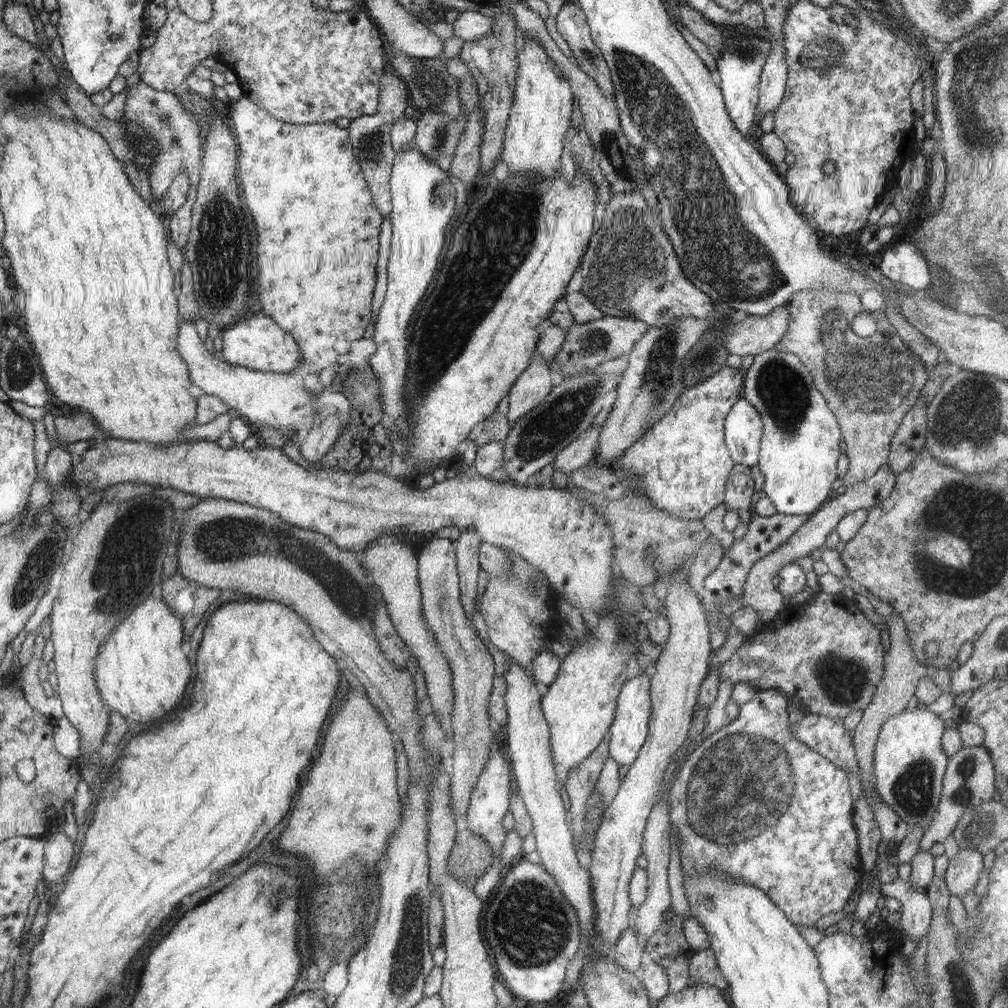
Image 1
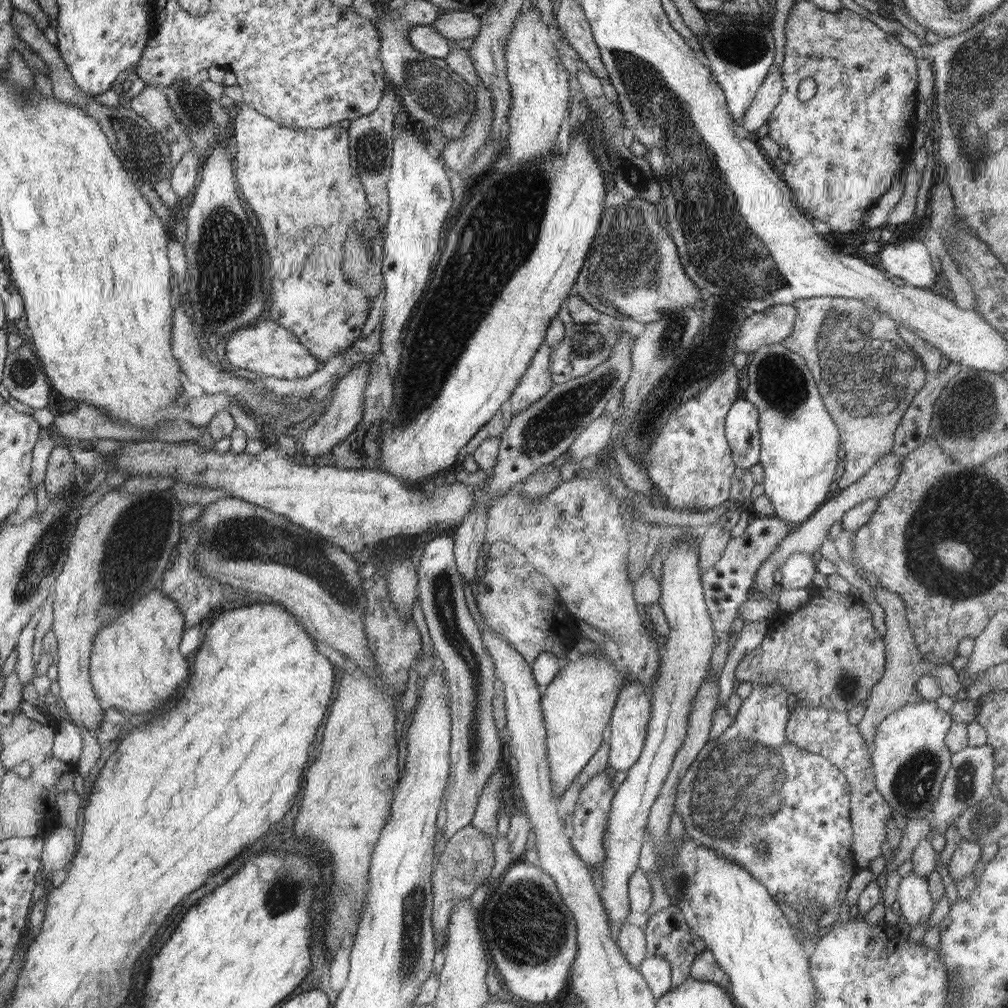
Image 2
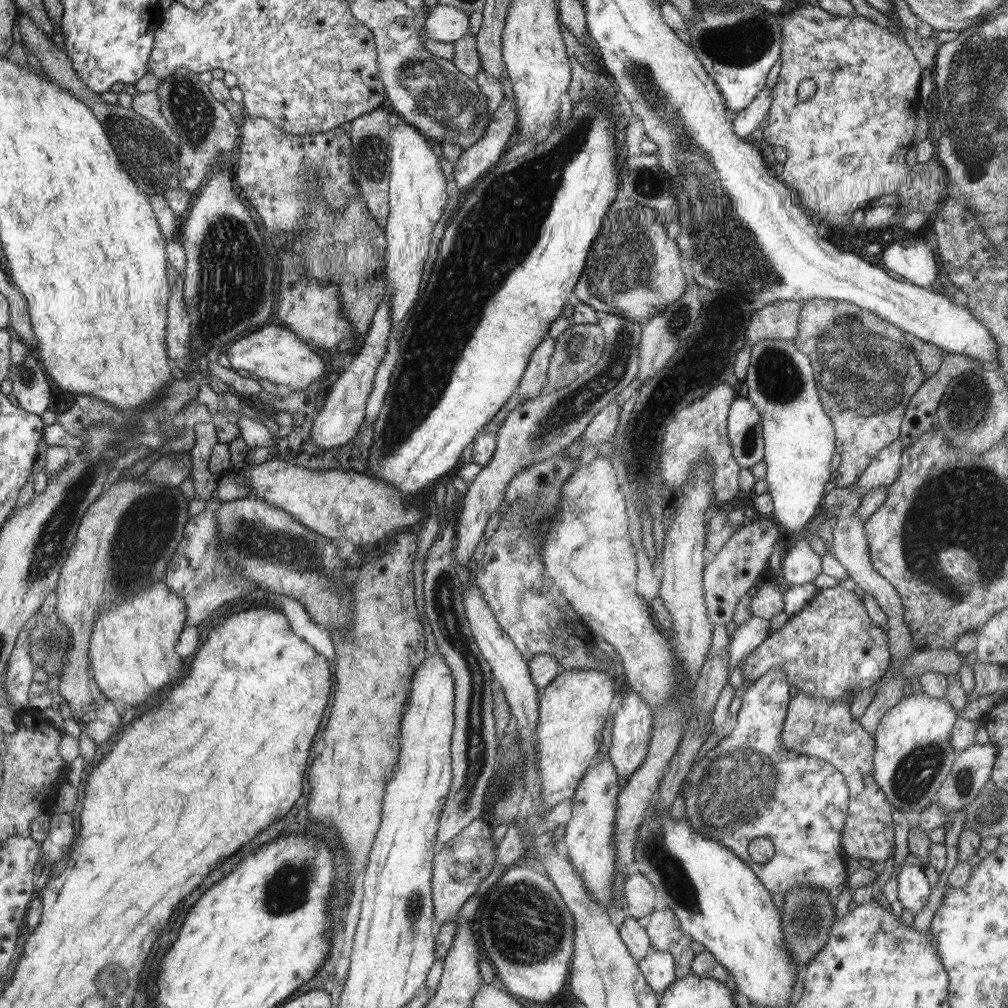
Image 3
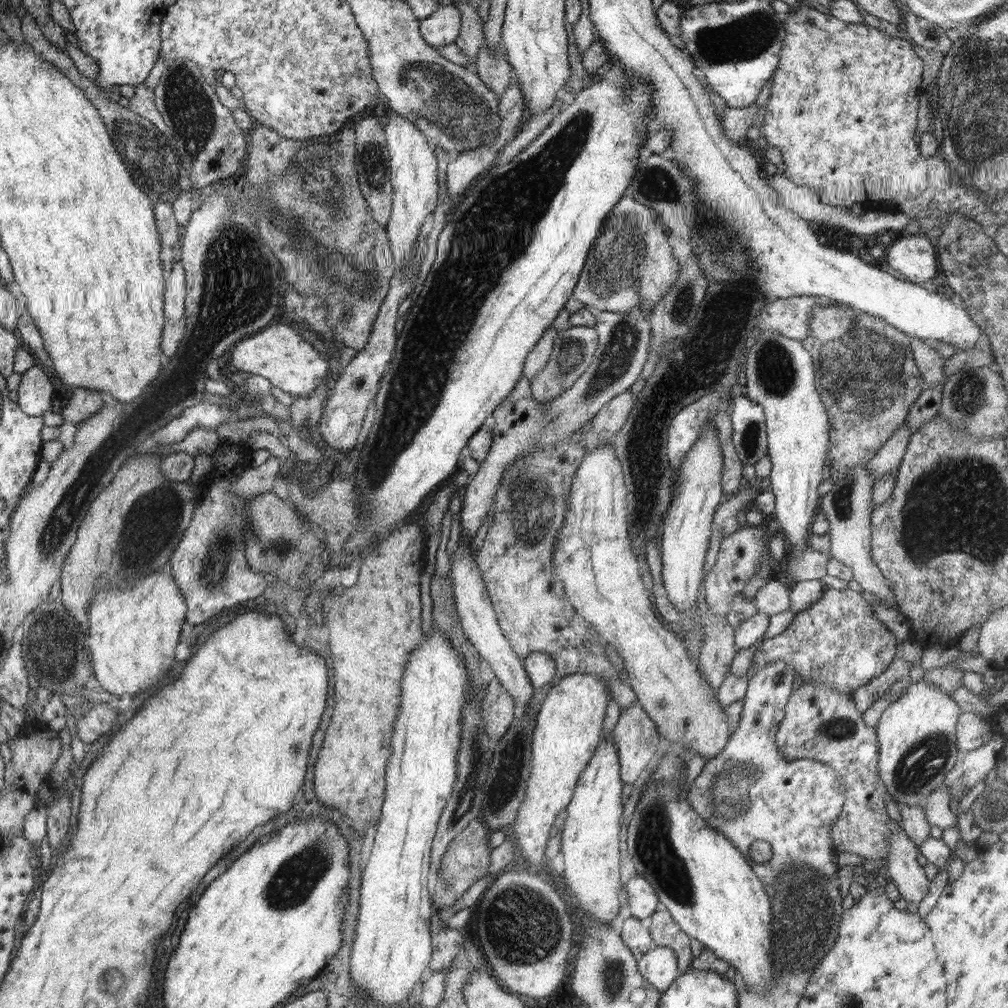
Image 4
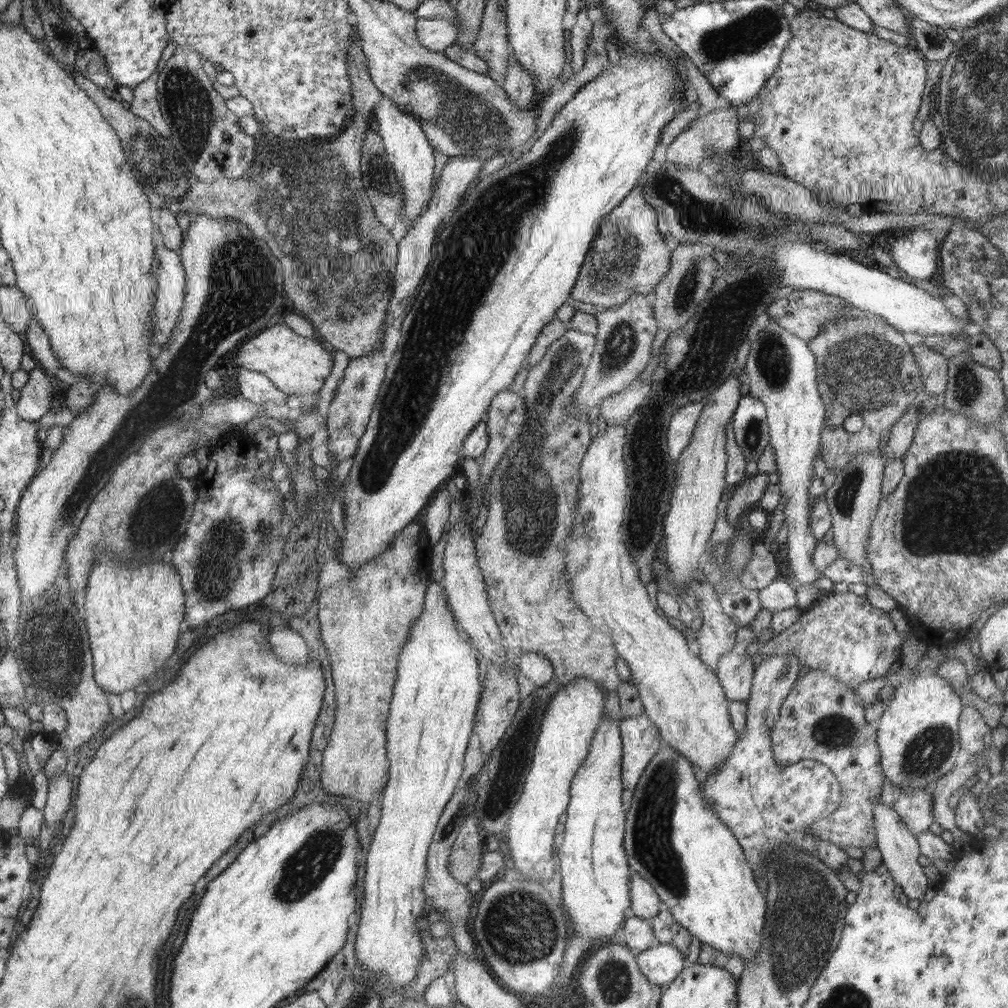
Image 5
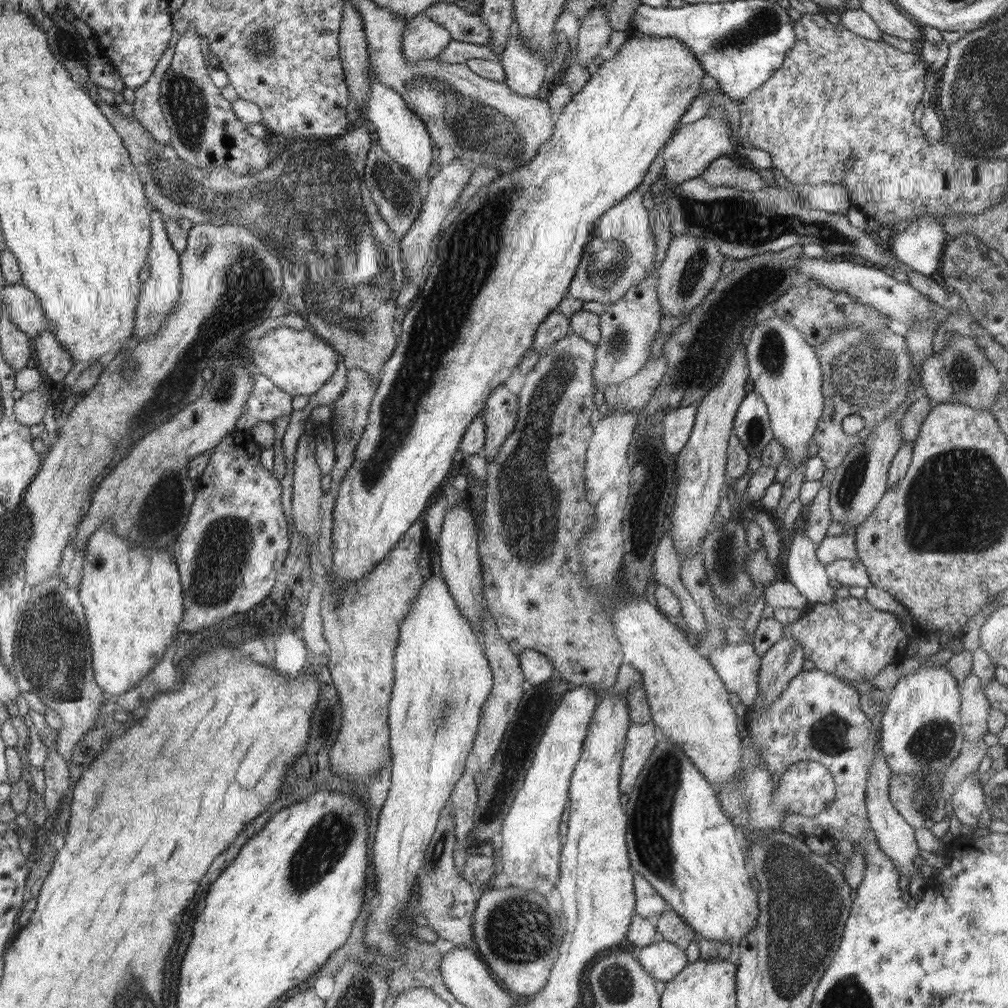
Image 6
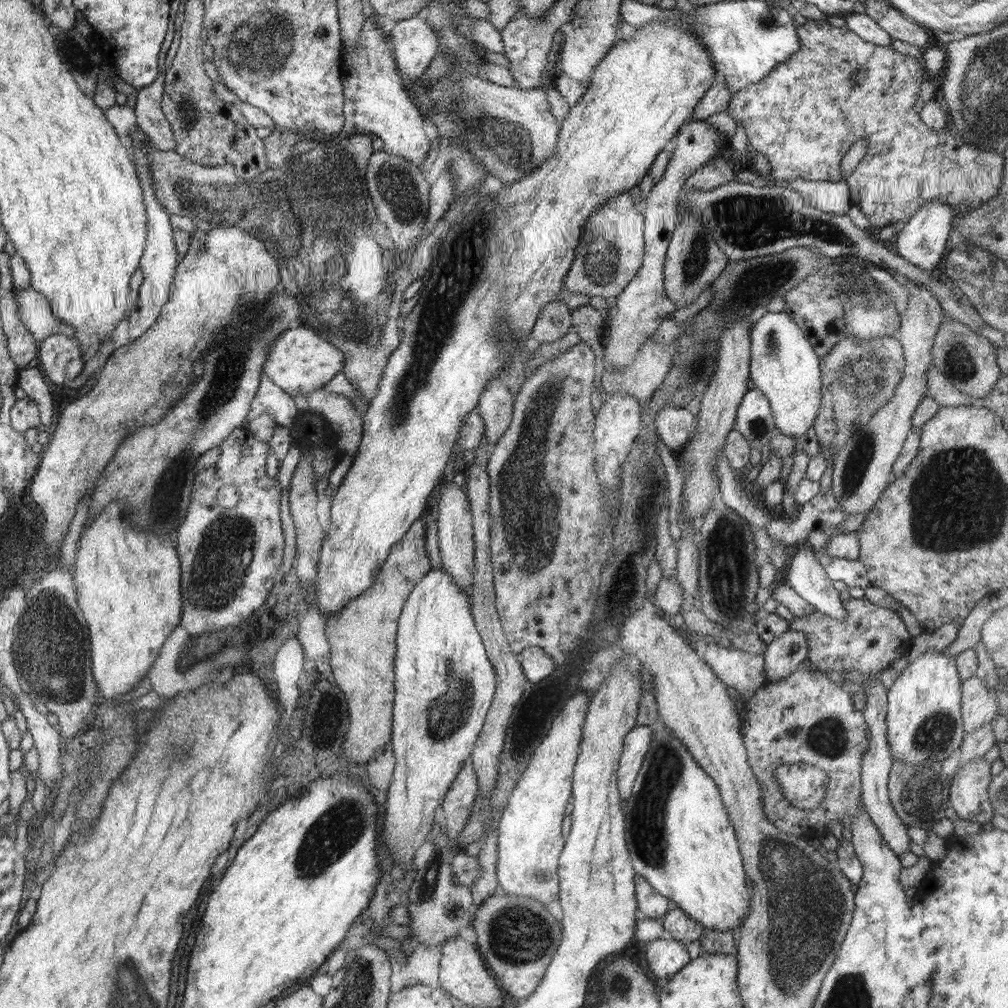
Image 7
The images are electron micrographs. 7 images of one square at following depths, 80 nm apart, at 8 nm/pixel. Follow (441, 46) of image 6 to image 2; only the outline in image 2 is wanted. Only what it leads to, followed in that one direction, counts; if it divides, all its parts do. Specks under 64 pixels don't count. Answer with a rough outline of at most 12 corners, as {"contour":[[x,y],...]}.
{"contour":[[438,9],[431,27],[446,40],[478,36],[476,13]]}

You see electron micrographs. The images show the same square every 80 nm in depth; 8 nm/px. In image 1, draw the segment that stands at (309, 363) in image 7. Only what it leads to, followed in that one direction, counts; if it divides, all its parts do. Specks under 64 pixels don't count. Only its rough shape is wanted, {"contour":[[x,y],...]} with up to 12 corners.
{"contour":[[262,312],[221,331],[226,362],[262,373],[301,366],[292,333]]}

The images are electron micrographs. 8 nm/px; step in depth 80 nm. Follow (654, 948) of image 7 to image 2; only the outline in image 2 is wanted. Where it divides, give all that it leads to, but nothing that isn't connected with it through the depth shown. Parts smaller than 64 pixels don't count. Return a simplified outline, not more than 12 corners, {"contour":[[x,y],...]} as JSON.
{"contour":[[648,955],[638,970],[656,999],[672,990],[665,958]]}

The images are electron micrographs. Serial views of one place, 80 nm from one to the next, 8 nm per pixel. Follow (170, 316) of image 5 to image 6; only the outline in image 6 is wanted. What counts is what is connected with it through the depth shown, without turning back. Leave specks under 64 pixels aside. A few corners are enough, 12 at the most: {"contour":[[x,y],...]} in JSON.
{"contour":[[148,204],[150,275],[141,290],[135,340],[150,338],[180,295],[180,253],[166,216]]}

